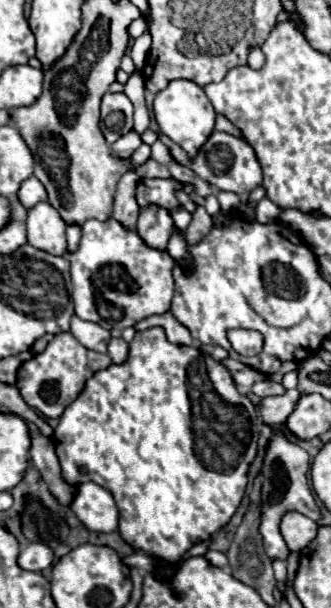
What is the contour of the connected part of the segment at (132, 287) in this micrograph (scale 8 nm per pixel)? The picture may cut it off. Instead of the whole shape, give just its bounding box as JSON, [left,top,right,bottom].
[65,218,173,330]

